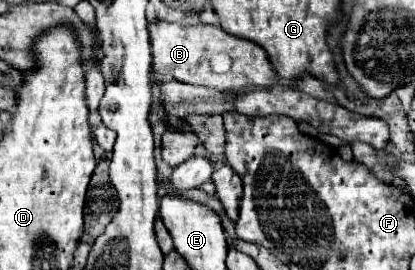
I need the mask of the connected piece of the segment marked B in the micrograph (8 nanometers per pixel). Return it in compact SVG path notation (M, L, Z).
M157 21L149 25L149 41L153 53L153 71L161 75L161 79L177 79L183 83L231 93L237 93L245 85L269 87L277 81L267 53L257 43L227 35L217 25L181 25Z

